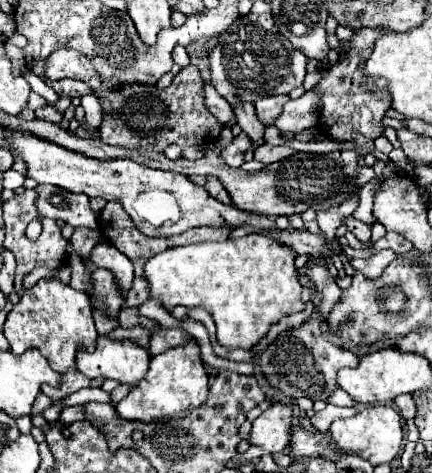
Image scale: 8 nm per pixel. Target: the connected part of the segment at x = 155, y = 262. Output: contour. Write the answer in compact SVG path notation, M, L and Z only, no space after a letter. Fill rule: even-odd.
M247 234L243 238L227 238L221 242L199 242L191 246L169 248L153 256L145 264L145 276L149 282L151 298L161 300L167 310L175 306L185 306L185 308L201 306L213 316L221 346L229 350L233 348L251 350L253 346L259 344L261 338L267 336L269 328L277 324L283 316L301 312L305 308L301 300L303 286L297 280L297 270L293 262L295 262L295 254L289 246L271 240L265 234Z

